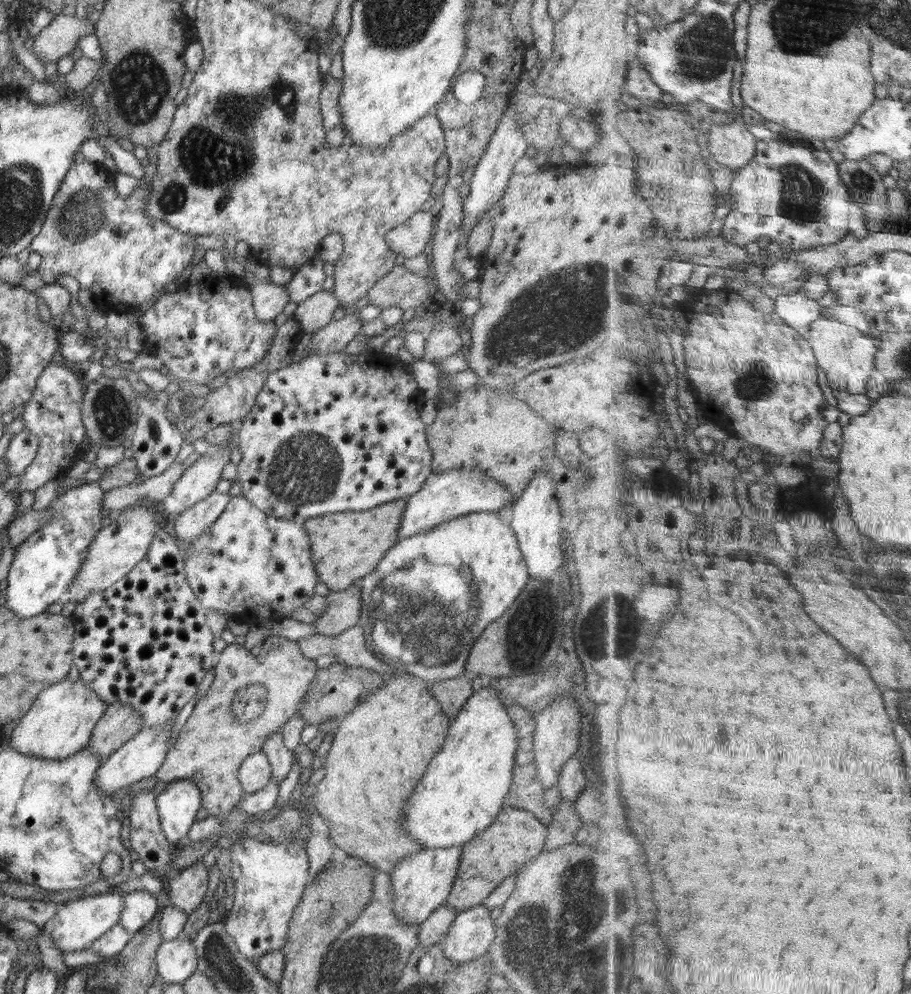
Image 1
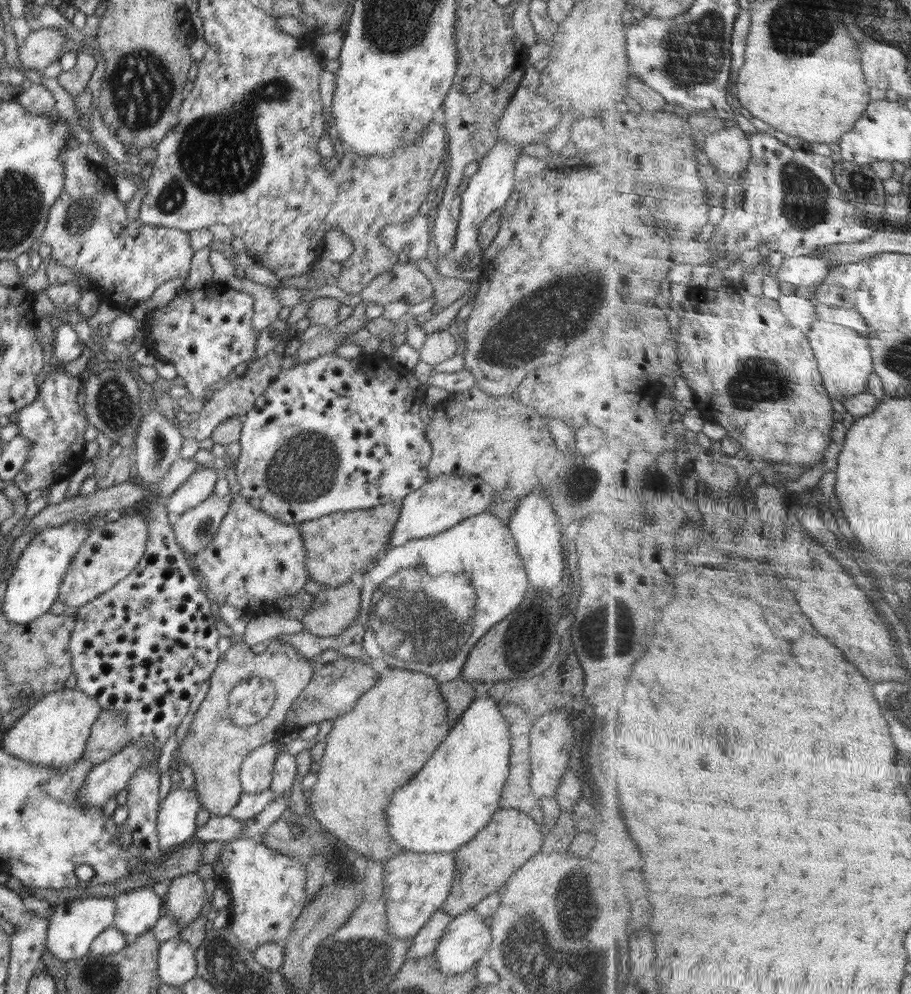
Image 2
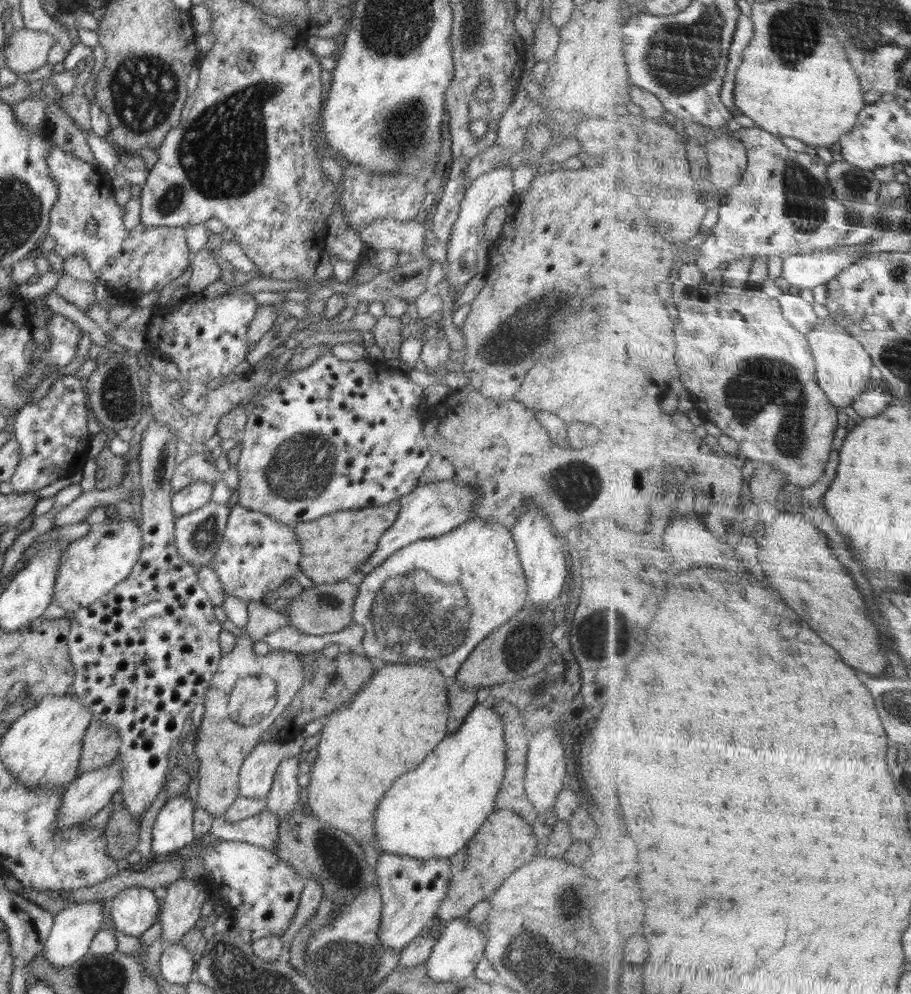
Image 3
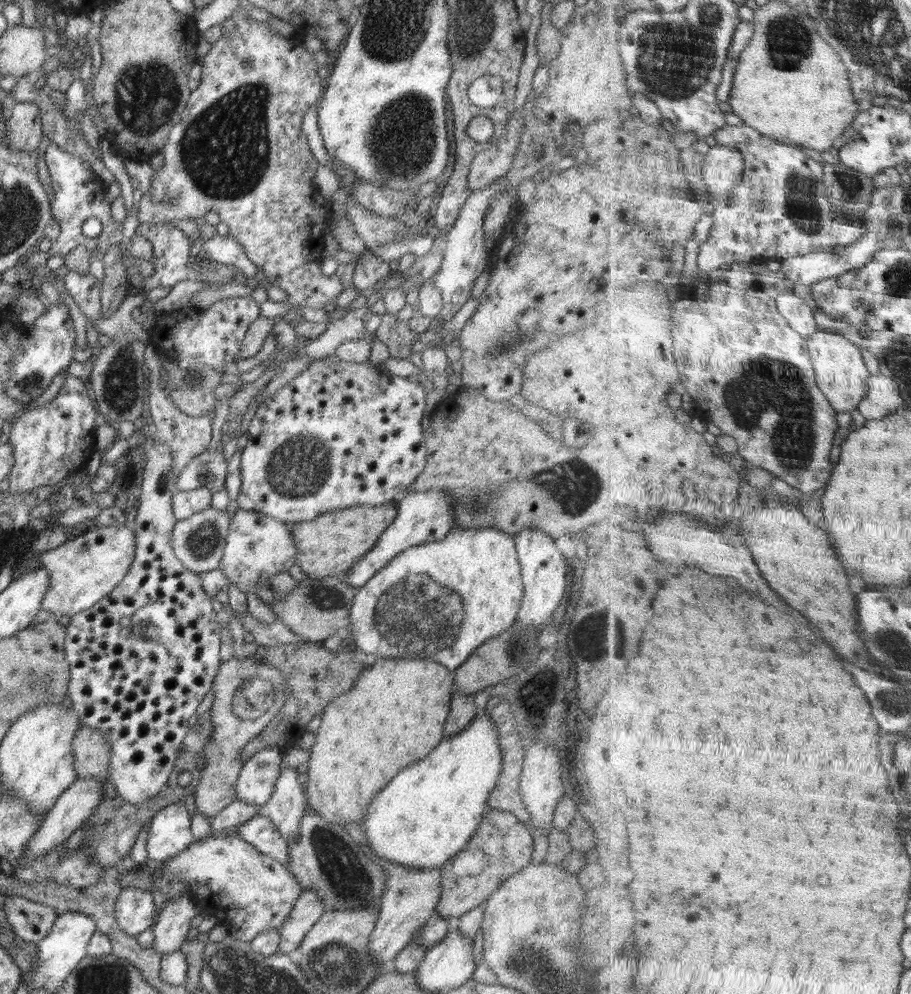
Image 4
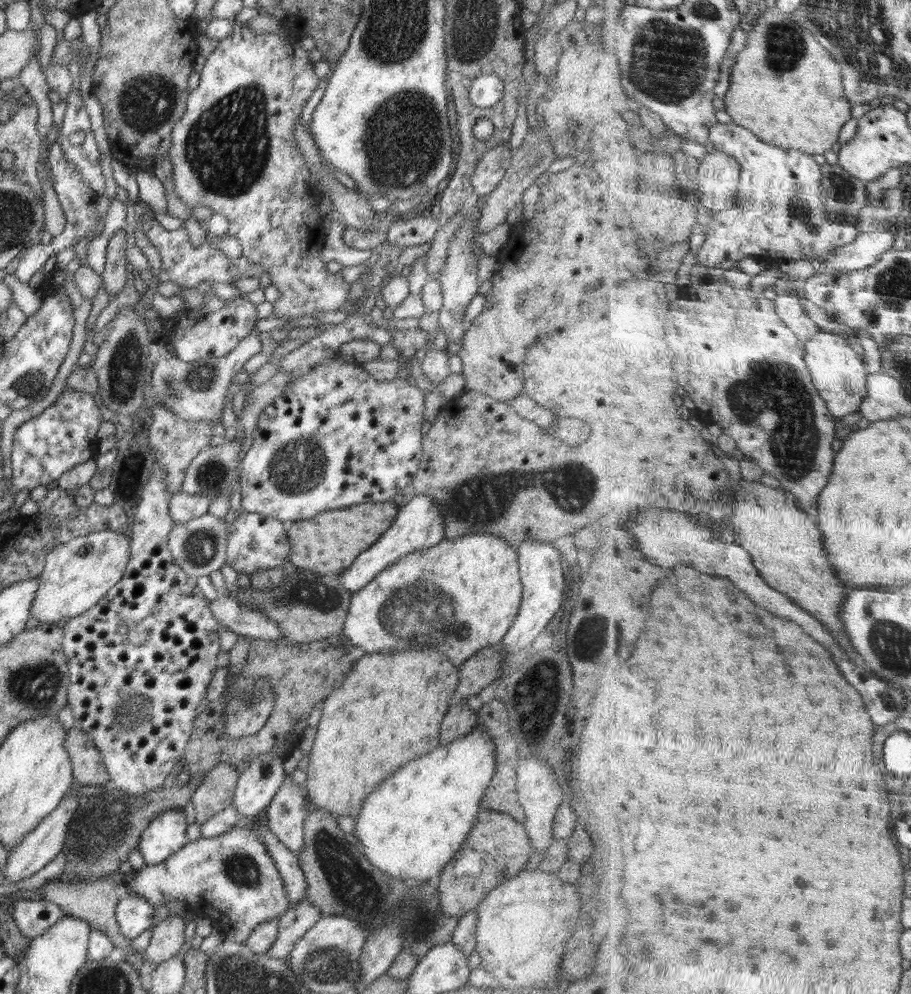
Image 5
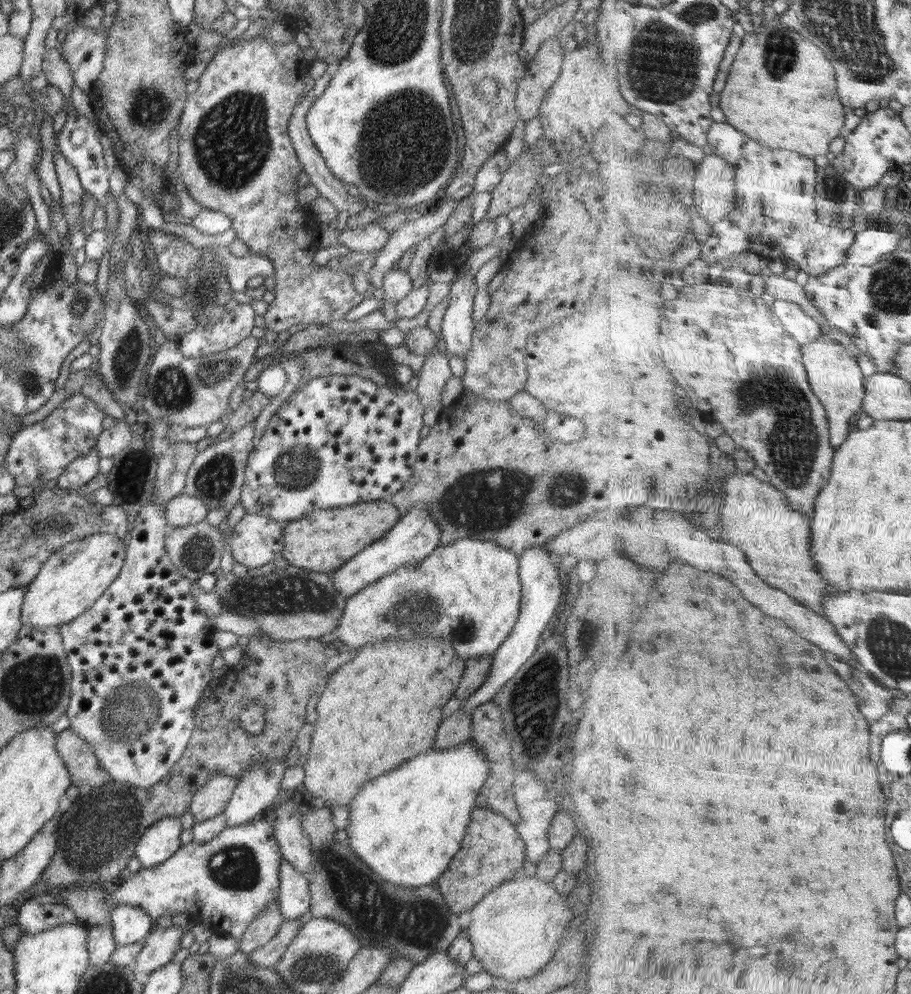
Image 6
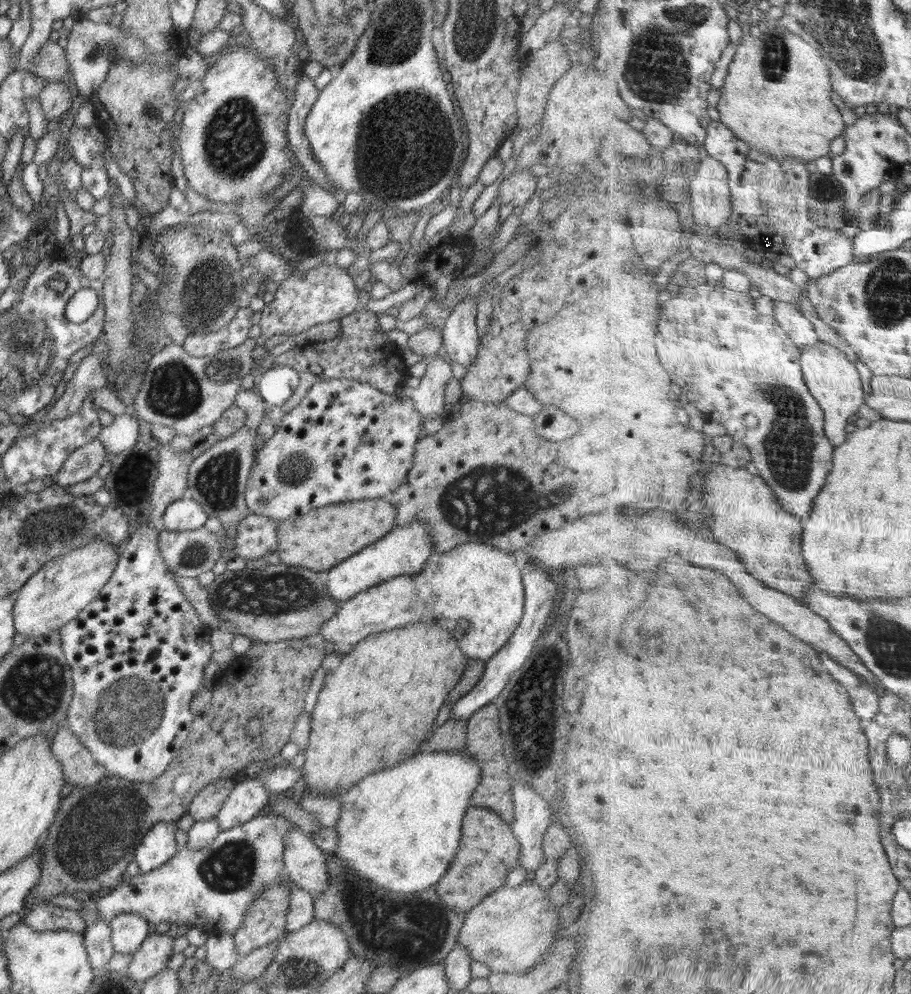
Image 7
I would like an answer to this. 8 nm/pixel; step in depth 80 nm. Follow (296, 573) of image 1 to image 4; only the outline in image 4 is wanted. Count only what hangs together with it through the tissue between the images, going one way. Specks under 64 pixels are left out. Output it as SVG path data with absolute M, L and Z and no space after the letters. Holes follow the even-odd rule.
M237 509L229 523L229 533L217 568L226 575L229 586L233 584L245 594L254 593L261 582L275 574L288 572L291 566L297 564L296 553L289 525L260 512Z

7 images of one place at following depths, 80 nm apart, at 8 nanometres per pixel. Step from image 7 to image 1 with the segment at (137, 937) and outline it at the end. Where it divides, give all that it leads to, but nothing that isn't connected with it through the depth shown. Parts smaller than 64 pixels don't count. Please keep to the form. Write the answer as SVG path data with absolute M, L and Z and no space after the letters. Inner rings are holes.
M146 891L126 894L120 911L120 926L130 934L142 930L156 918L163 899Z

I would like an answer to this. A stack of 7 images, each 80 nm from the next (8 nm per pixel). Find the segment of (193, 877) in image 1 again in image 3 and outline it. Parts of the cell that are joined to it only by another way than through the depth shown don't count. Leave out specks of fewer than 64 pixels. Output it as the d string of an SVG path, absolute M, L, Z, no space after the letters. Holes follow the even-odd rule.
M179 879L166 886L158 922L162 926L162 939L167 946L180 943L185 934L200 919L207 888L200 881Z

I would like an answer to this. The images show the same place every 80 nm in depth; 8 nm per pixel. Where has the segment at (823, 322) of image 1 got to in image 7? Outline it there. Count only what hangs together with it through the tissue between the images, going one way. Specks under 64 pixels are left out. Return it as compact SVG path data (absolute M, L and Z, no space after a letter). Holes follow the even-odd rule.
M822 341L803 348L800 358L802 358L804 380L826 414L826 426L824 426L826 437L837 448L842 447L852 436L846 430L850 424L850 418L854 414L858 415L867 404L867 396L864 392L864 384L862 384L858 366L846 356L846 352Z

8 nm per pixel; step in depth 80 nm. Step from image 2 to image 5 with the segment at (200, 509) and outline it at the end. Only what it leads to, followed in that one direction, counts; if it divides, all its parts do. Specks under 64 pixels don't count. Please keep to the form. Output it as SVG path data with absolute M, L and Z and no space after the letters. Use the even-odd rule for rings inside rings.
M204 514L188 523L176 523L170 531L167 547L170 549L176 564L186 571L193 579L209 575L214 570L220 570L226 561L227 536L229 529L222 519L215 518L212 514Z

